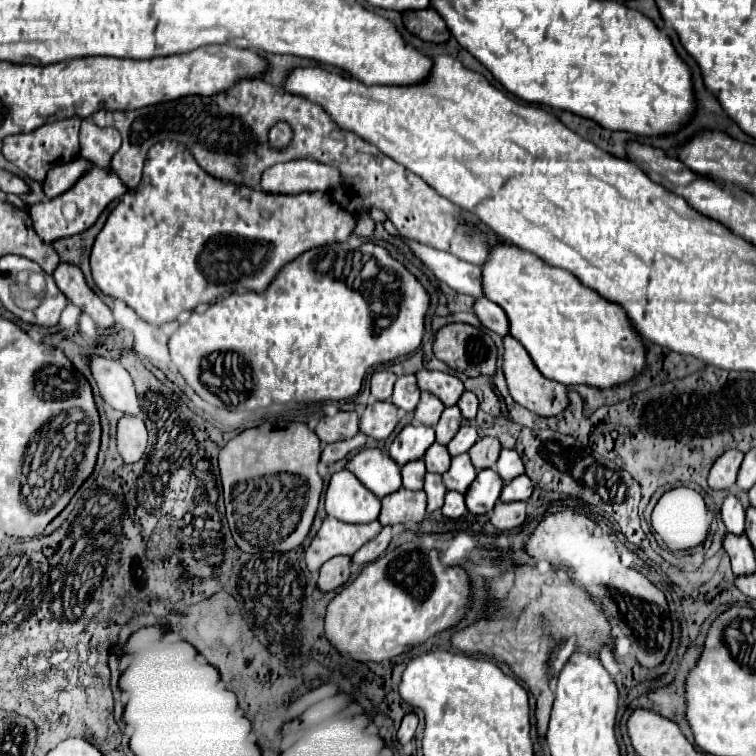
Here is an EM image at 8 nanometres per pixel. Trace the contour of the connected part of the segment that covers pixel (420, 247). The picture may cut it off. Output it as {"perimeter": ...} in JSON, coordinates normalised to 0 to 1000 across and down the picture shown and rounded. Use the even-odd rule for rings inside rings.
{"perimeter":[[[513,291],[508,294],[508,302],[513,310],[519,310],[521,315],[532,317],[542,331],[545,336],[587,376],[593,376],[595,381],[601,381],[603,386],[611,386],[611,389],[619,389],[624,394],[635,394],[640,392],[638,389],[638,360],[632,352],[622,349],[622,347],[614,347],[587,331],[577,331],[566,323],[558,323],[553,317],[545,317],[545,315],[537,315],[532,312],[524,299]]]}

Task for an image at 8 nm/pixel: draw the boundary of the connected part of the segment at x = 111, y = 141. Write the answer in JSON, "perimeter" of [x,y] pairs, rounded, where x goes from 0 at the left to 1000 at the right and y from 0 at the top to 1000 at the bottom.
{"perimeter":[[[119,156],[108,159],[108,209],[119,212],[127,222],[146,222],[148,206],[159,196],[159,175],[153,169],[132,169]]]}

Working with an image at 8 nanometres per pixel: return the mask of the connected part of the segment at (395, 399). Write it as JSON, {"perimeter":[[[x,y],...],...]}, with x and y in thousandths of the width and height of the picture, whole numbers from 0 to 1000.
{"perimeter":[[[537,495],[529,497],[521,508],[521,521],[519,521],[519,534],[526,542],[534,545],[548,545],[548,540],[553,537],[556,529],[556,513],[550,508],[550,497],[548,495]]]}

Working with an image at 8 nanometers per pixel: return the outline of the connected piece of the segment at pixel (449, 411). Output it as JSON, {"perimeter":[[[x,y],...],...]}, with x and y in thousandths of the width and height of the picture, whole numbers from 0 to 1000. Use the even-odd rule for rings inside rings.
{"perimeter":[[[606,537],[590,540],[590,542],[585,545],[579,561],[577,561],[577,585],[579,585],[579,587],[593,587],[593,585],[603,577],[608,561],[611,561],[608,540],[606,540]]]}

